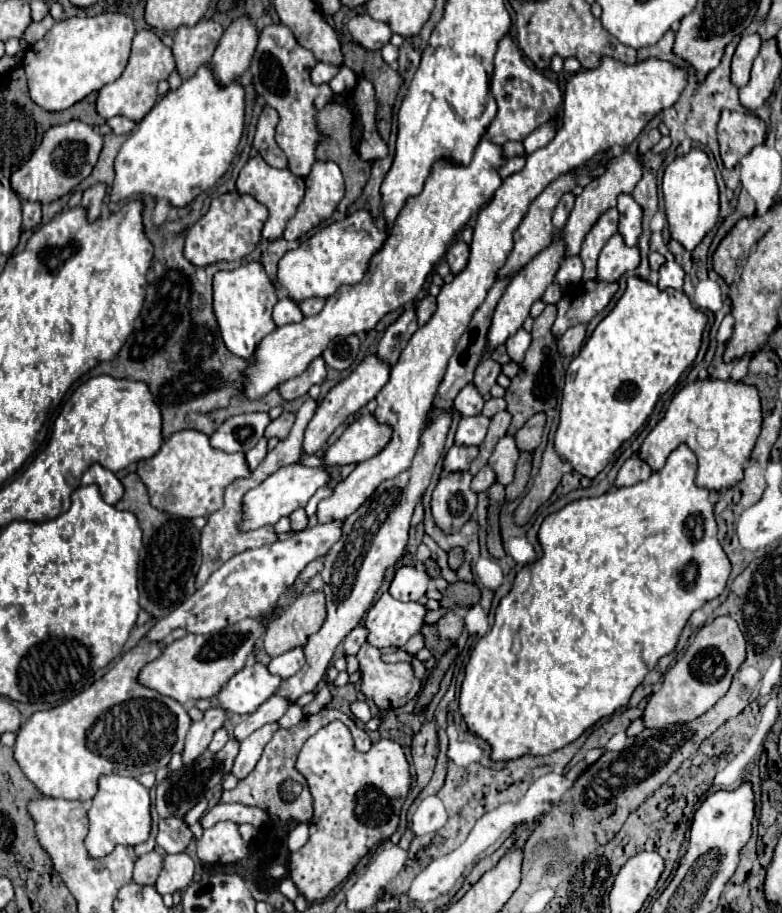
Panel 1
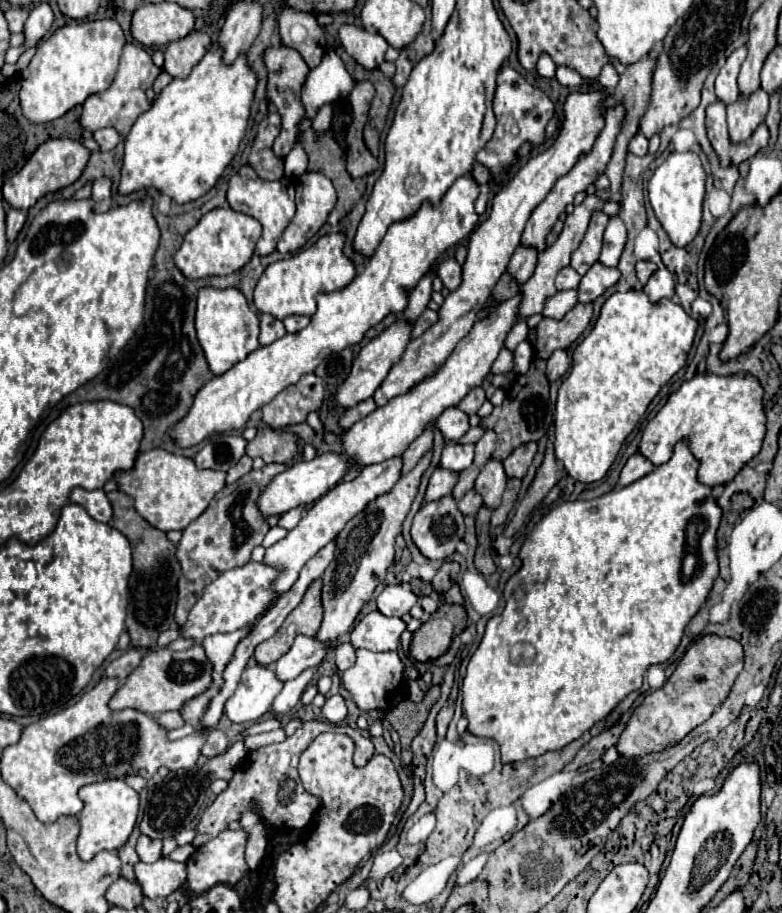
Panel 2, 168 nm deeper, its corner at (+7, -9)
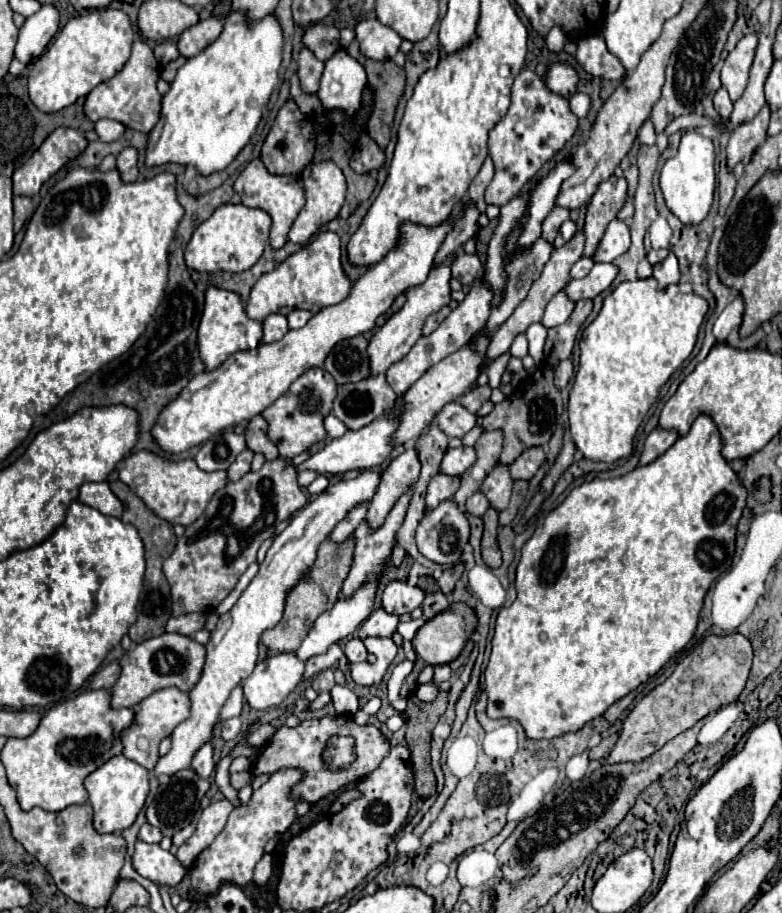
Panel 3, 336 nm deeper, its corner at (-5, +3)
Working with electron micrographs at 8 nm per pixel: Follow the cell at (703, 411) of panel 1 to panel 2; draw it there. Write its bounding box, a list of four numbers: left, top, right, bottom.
[639,374,765,486]

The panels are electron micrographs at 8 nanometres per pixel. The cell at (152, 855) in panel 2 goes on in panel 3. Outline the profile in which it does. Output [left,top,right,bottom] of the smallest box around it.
[139,822,163,844]

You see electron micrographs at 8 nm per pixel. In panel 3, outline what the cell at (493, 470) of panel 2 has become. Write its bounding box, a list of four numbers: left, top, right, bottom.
[479,464,513,510]

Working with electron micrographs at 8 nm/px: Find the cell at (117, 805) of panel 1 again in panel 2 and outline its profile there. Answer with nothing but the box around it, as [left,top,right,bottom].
[77,778,139,860]

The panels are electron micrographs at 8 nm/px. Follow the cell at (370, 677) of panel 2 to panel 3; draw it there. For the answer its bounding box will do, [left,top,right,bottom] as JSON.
[351,638,397,686]

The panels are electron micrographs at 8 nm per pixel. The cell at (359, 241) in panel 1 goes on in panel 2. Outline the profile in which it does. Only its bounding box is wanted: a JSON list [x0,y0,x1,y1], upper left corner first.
[253,234,355,320]

